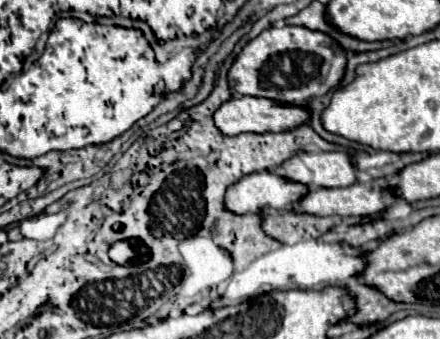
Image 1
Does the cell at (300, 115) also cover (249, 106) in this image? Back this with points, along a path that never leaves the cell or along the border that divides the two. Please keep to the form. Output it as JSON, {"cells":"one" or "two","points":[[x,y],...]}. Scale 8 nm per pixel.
{"cells":"one","points":[[264,109]]}

